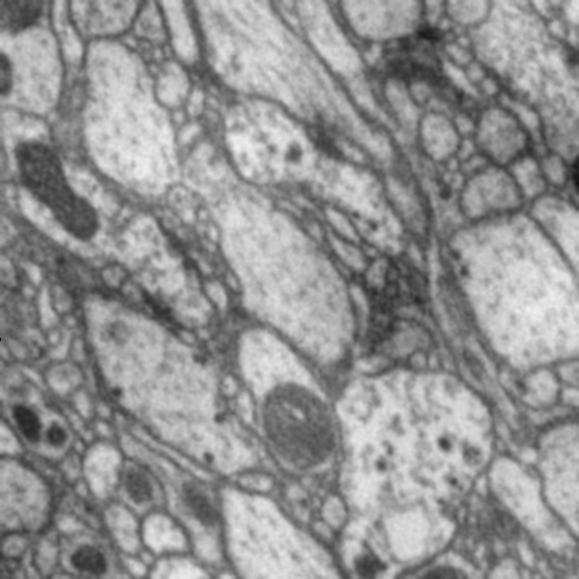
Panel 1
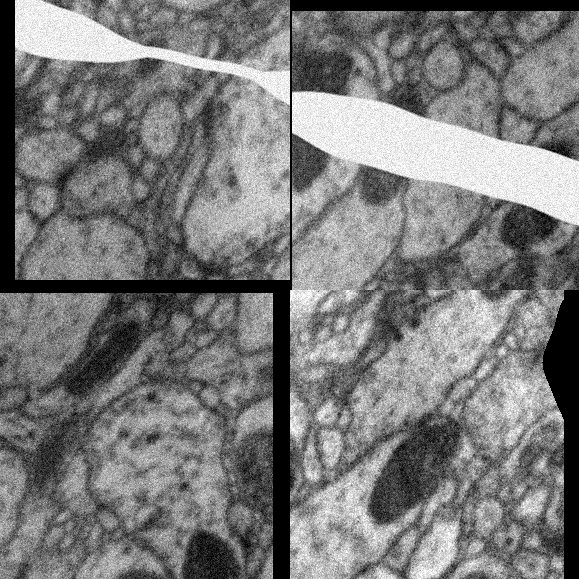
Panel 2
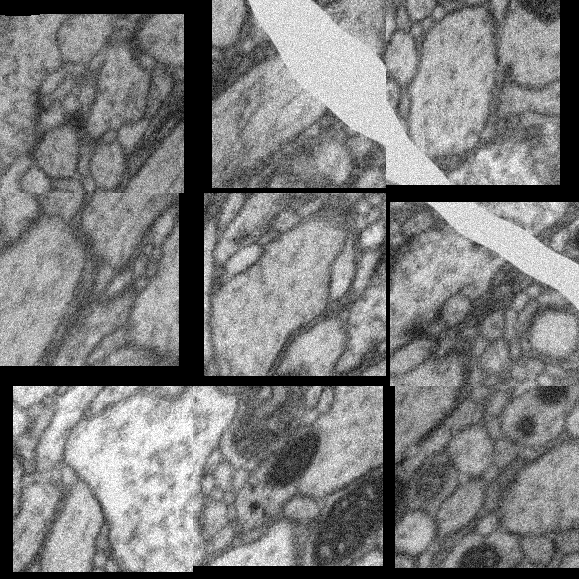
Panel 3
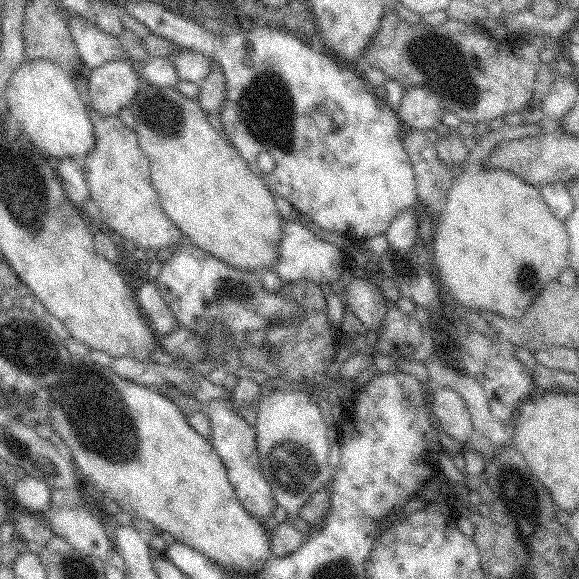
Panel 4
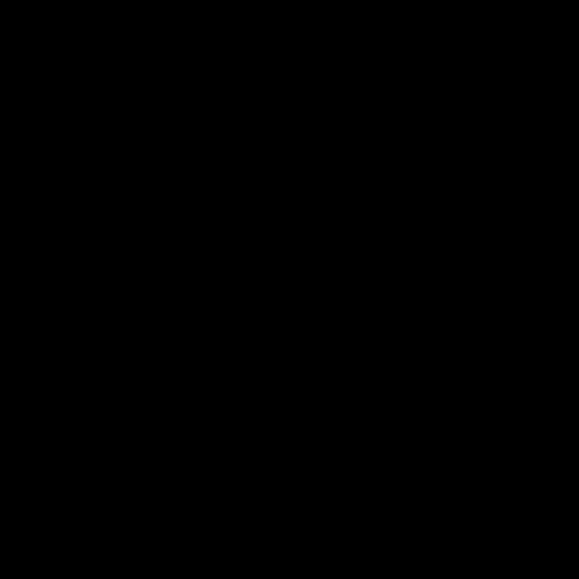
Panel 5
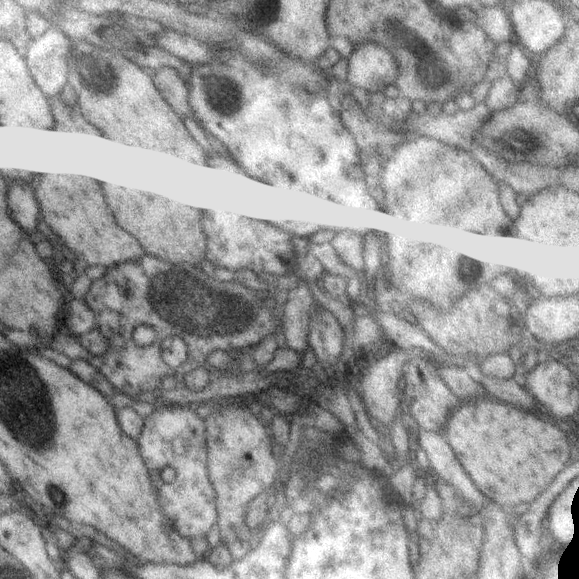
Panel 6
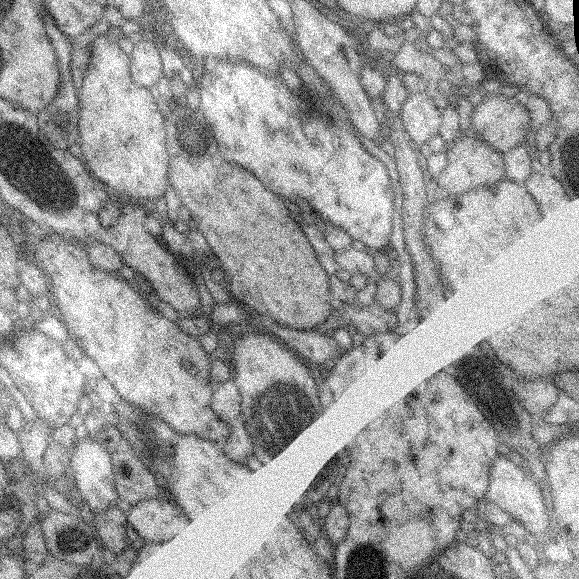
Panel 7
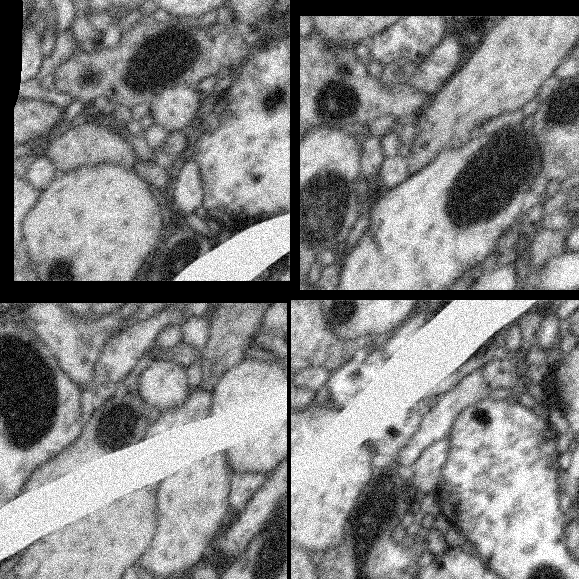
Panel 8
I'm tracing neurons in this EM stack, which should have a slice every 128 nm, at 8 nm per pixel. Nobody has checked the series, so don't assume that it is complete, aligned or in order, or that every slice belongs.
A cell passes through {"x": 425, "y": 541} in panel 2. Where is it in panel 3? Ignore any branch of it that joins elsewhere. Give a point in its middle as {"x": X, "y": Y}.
{"x": 470, "y": 448}

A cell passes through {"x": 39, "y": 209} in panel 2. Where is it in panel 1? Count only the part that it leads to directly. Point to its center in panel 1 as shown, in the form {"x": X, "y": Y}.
{"x": 525, "y": 171}

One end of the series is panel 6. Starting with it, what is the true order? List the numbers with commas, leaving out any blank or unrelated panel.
6, 4, 8, 2, 7, 1, 3

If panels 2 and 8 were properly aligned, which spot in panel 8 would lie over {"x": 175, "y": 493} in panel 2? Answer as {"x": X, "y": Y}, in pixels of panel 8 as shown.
{"x": 509, "y": 515}

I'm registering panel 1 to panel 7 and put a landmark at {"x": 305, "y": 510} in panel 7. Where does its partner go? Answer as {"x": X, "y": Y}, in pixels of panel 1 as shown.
{"x": 293, "y": 494}

